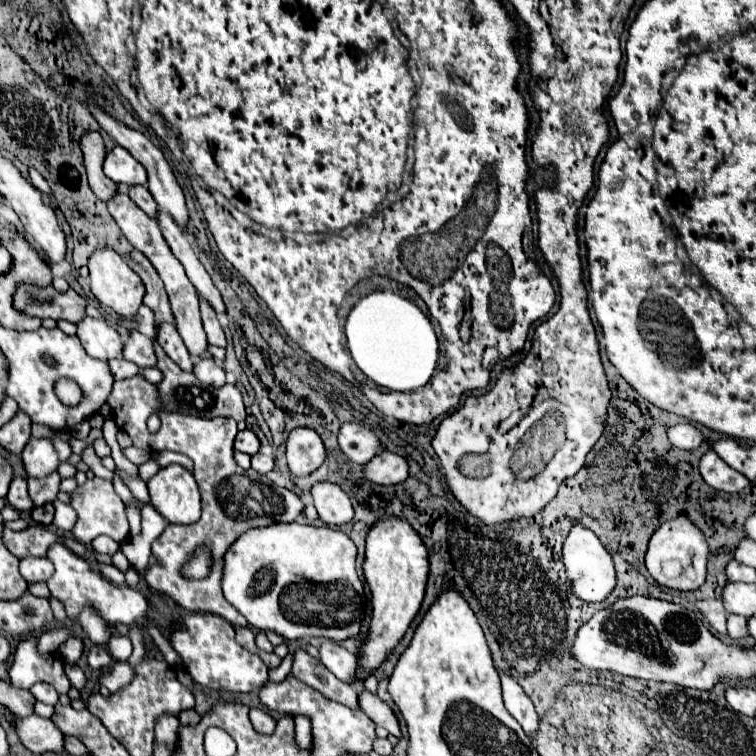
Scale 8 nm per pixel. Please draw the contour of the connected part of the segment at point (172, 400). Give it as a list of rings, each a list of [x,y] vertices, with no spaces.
[[[155,342],[155,352],[157,352],[157,358],[159,358],[157,368],[163,370],[163,380],[157,384],[157,388],[161,392],[161,400],[167,404],[167,408],[171,408],[171,412],[183,412],[183,414],[203,416],[203,418],[231,416],[237,422],[241,422],[241,420],[247,418],[245,404],[243,404],[243,396],[241,396],[237,384],[225,384],[221,388],[207,386],[199,378],[195,378],[191,372],[185,372],[175,362],[171,362],[169,356],[157,346],[157,342]]]

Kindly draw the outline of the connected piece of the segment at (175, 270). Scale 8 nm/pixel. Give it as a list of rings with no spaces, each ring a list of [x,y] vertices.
[[[117,184],[117,192],[107,200],[107,208],[111,212],[111,216],[115,218],[115,222],[119,224],[121,232],[127,236],[127,240],[133,244],[133,248],[141,250],[149,260],[151,264],[155,266],[155,270],[159,272],[163,284],[165,284],[165,290],[169,294],[169,302],[171,302],[171,310],[173,310],[173,316],[175,316],[175,326],[189,350],[189,354],[193,358],[199,358],[205,350],[207,350],[207,336],[205,336],[205,330],[203,330],[203,324],[201,324],[201,314],[199,314],[199,294],[195,290],[195,286],[189,282],[183,266],[179,264],[179,260],[173,256],[171,248],[167,246],[157,222],[153,218],[149,218],[131,198],[129,194],[125,192],[125,186],[123,184]]]

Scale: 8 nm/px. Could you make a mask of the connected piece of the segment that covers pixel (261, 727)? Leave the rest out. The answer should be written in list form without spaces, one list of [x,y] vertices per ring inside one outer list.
[[[251,708],[249,720],[251,720],[255,732],[259,732],[259,734],[271,734],[275,730],[275,724],[277,724],[273,716],[269,716],[267,712],[263,712],[259,708]]]

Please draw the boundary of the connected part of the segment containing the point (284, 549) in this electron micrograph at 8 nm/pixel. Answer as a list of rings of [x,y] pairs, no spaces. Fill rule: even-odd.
[[[273,524],[267,528],[255,528],[245,532],[225,554],[225,576],[223,594],[231,606],[235,606],[253,628],[273,630],[285,640],[303,638],[329,638],[347,640],[359,636],[363,612],[367,608],[367,596],[363,582],[355,572],[357,548],[347,534],[341,530],[331,530],[327,526],[317,528],[309,524]]]

